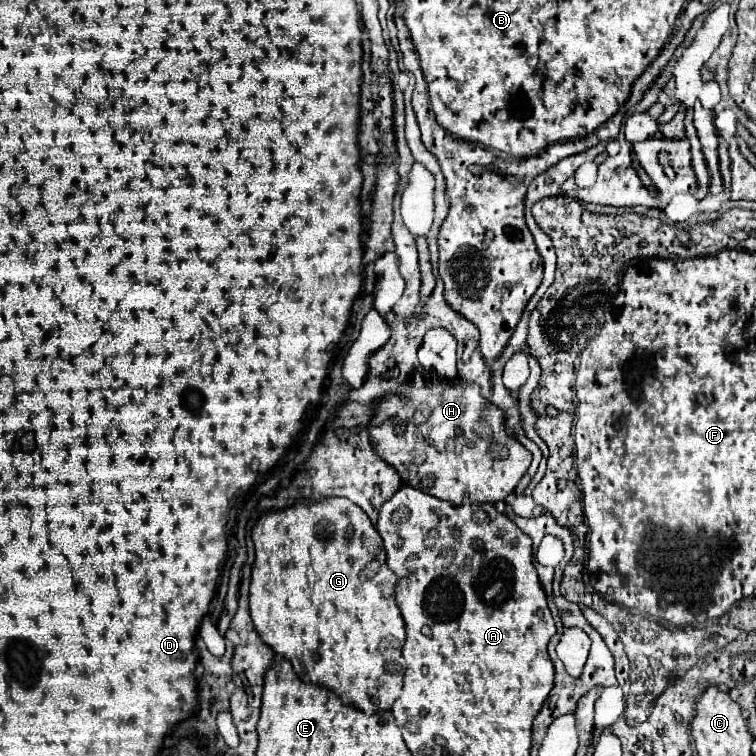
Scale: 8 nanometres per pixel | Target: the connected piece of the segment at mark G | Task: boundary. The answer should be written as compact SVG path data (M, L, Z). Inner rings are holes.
M321 500L321 504L295 504L293 508L285 508L283 512L267 512L259 518L253 528L253 544L255 544L255 564L251 574L251 594L249 608L257 634L261 640L281 658L293 664L297 676L301 676L309 684L323 684L329 692L333 692L341 702L359 708L365 714L391 710L401 688L403 688L403 644L405 644L405 620L395 600L397 576L387 566L385 548L381 544L381 536L377 534L371 520L357 508L357 504L349 504L349 500Z

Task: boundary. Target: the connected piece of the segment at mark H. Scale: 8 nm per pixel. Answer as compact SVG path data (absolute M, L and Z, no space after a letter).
M425 378L421 386L415 386L415 382L403 384L401 396L389 396L377 404L377 414L369 422L369 432L377 454L381 454L383 460L387 460L389 466L399 472L405 484L451 504L461 504L463 498L489 504L505 500L531 464L531 452L511 438L509 430L505 428L503 410L489 404L477 386L465 384L463 380L447 384Z

